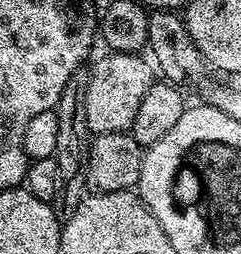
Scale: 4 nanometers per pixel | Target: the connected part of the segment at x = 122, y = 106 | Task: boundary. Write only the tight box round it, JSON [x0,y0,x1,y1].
[82,52,154,133]

